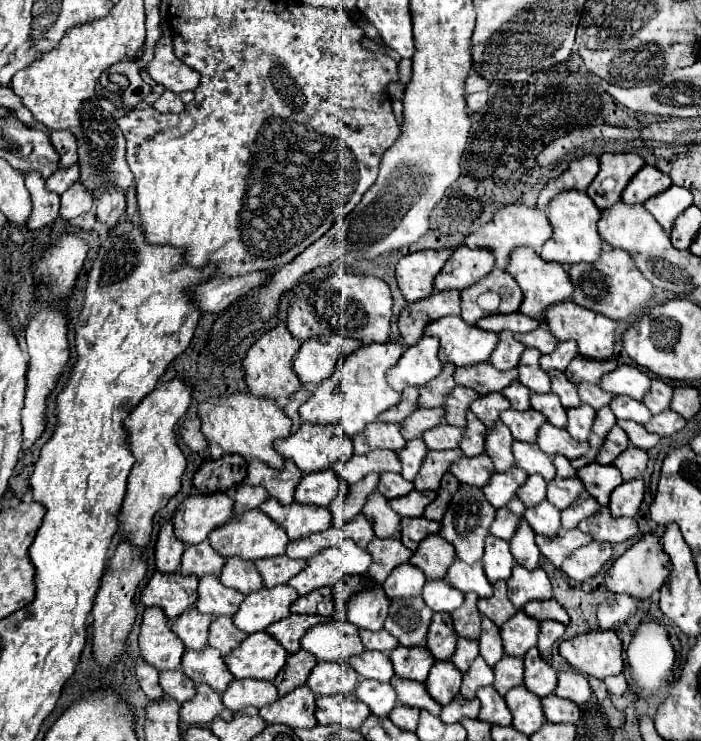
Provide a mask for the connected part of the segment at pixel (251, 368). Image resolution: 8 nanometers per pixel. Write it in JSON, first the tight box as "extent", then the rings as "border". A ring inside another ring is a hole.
{"extent":[244,325,302,399],"border":[[[278,325],[276,329],[264,333],[246,353],[244,357],[244,371],[246,371],[246,385],[252,395],[266,397],[266,399],[288,399],[298,389],[302,389],[302,381],[294,373],[294,357],[300,351],[302,341],[292,337],[286,325]]]}

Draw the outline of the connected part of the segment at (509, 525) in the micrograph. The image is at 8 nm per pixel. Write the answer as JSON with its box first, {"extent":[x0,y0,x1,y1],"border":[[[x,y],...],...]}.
{"extent":[490,497,524,541],"border":[[[516,497],[512,499],[512,503],[508,503],[508,507],[502,507],[500,511],[496,511],[496,521],[490,527],[490,533],[494,537],[500,537],[504,541],[510,541],[516,533],[516,527],[520,523],[520,519],[524,517],[524,503]]]}

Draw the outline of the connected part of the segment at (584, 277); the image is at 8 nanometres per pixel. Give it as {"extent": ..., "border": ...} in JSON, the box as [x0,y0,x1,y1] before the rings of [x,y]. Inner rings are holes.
{"extent":[570,251,654,321],"border":[[[604,251],[602,259],[598,259],[596,263],[578,263],[576,267],[572,267],[570,277],[576,285],[576,295],[572,297],[572,301],[584,309],[590,309],[614,321],[634,319],[642,315],[654,299],[654,285],[638,271],[628,251]]]}

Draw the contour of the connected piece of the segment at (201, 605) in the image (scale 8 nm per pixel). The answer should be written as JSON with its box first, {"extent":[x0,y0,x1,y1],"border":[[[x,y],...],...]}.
{"extent":[196,575,244,617],"border":[[[206,575],[200,579],[198,585],[198,603],[196,609],[204,615],[214,615],[214,617],[234,617],[240,603],[244,601],[244,595],[236,589],[228,589],[220,583],[218,577]]]}

